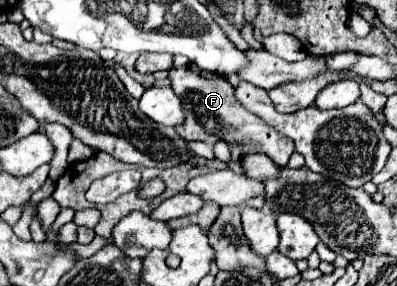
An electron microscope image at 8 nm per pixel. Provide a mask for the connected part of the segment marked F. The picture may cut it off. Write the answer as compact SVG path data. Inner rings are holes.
M188 64L182 68L168 70L168 80L172 90L180 96L182 108L184 108L184 122L176 126L176 132L182 134L184 140L204 140L208 144L214 144L216 140L224 138L228 144L242 144L244 154L262 152L270 156L280 166L286 166L290 154L294 152L294 142L280 132L276 132L270 124L266 124L262 118L254 116L252 112L246 112L238 100L234 100L234 88L232 84L222 78L214 76L210 72L202 72L196 64Z

